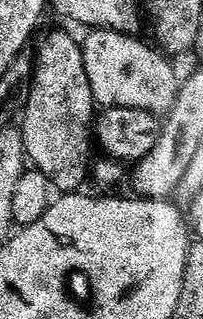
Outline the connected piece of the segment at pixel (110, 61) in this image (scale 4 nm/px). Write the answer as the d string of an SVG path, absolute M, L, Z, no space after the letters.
M94 29L89 32L86 43L81 44L82 60L86 66L86 76L92 85L95 100L102 105L115 107L139 107L141 111L151 113L165 112L174 104L180 84L179 77L174 76L174 67L158 51L153 51L146 43L141 43L140 38L133 34L109 29Z

